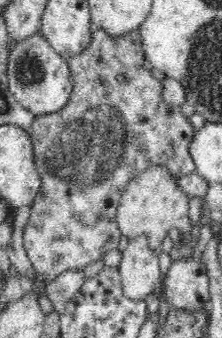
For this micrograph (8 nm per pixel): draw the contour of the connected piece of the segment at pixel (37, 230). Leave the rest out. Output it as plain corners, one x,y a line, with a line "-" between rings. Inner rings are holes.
103,30
91,31
90,45
82,53
77,56
65,58
70,67
71,78
71,90
70,98
58,112
53,112
45,116
37,116
34,118
34,122
30,124
30,136
33,146
35,170
41,178
40,192
38,192
34,203
31,205
31,214
23,230
23,245
32,263
35,274
44,278
46,281
51,281
61,272
69,271
70,269
83,270
88,264
96,260
103,258
104,254
108,250
114,250
118,248
118,242
120,242
120,234
118,230
118,223
116,223
116,208
118,202
122,197
123,190
126,189
126,184
132,180
137,174
144,172
148,167
160,166
165,168
169,174
174,175
174,178
180,179
182,176
192,174
195,172
195,164
192,158
190,158
189,144
191,137
194,136
194,127
190,123
190,119
184,116
180,107
172,106
168,104
164,97
162,97
162,81
156,79
151,71
146,69
146,76
140,78
140,84
138,84
138,100
136,100
136,92
134,92
134,80
140,76
140,72
144,70
143,58
145,54
141,49
141,36
140,33
132,31
130,34
124,36
124,38
118,38
118,40
110,40
107,38
107,34
-
125,73
128,77
125,81
118,79
118,74

